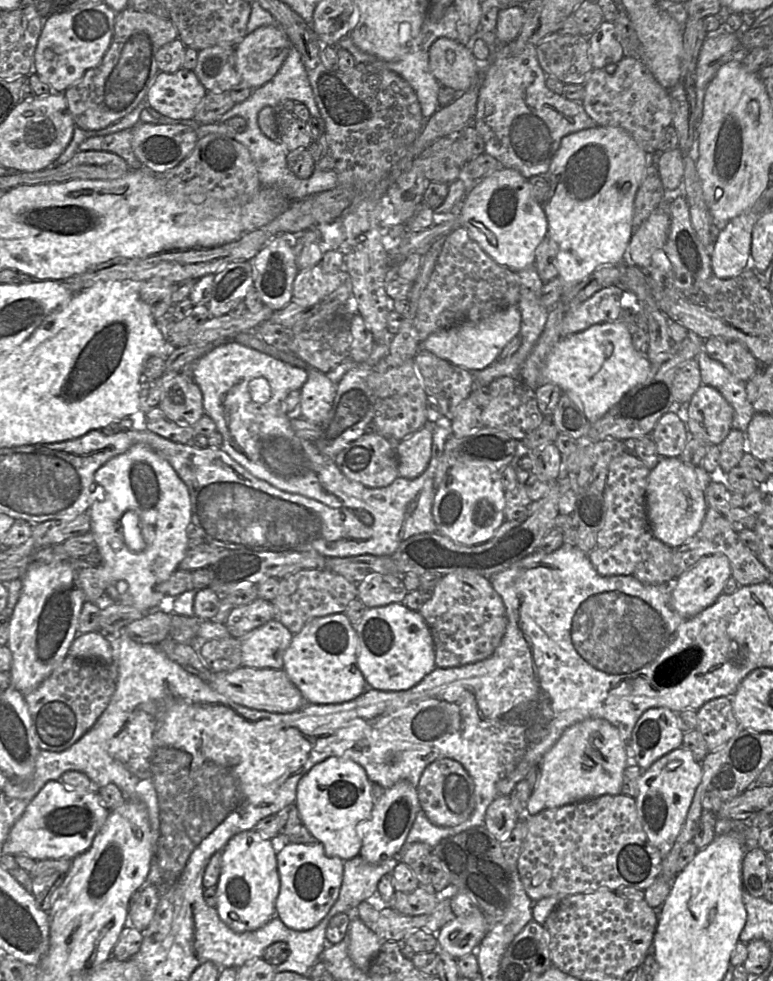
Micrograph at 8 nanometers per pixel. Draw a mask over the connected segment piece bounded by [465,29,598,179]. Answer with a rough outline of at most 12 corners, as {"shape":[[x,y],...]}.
{"shape":[[495,31],[474,128],[485,153],[544,176],[563,137],[598,125],[546,86],[536,46]]}

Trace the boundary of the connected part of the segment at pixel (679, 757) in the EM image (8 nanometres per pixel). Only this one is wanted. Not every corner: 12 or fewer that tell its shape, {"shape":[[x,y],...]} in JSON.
{"shape":[[683,747],[644,770],[636,810],[663,856],[702,778]]}

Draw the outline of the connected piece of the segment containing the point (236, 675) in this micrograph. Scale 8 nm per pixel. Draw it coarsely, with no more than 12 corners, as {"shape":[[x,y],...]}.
{"shape":[[245,666],[207,682],[234,703],[292,713],[307,703],[282,669]]}

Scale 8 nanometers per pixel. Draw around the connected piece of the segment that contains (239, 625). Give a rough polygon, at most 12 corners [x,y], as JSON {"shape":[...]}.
{"shape":[[271,601],[235,606],[225,626],[240,639],[272,619]]}

